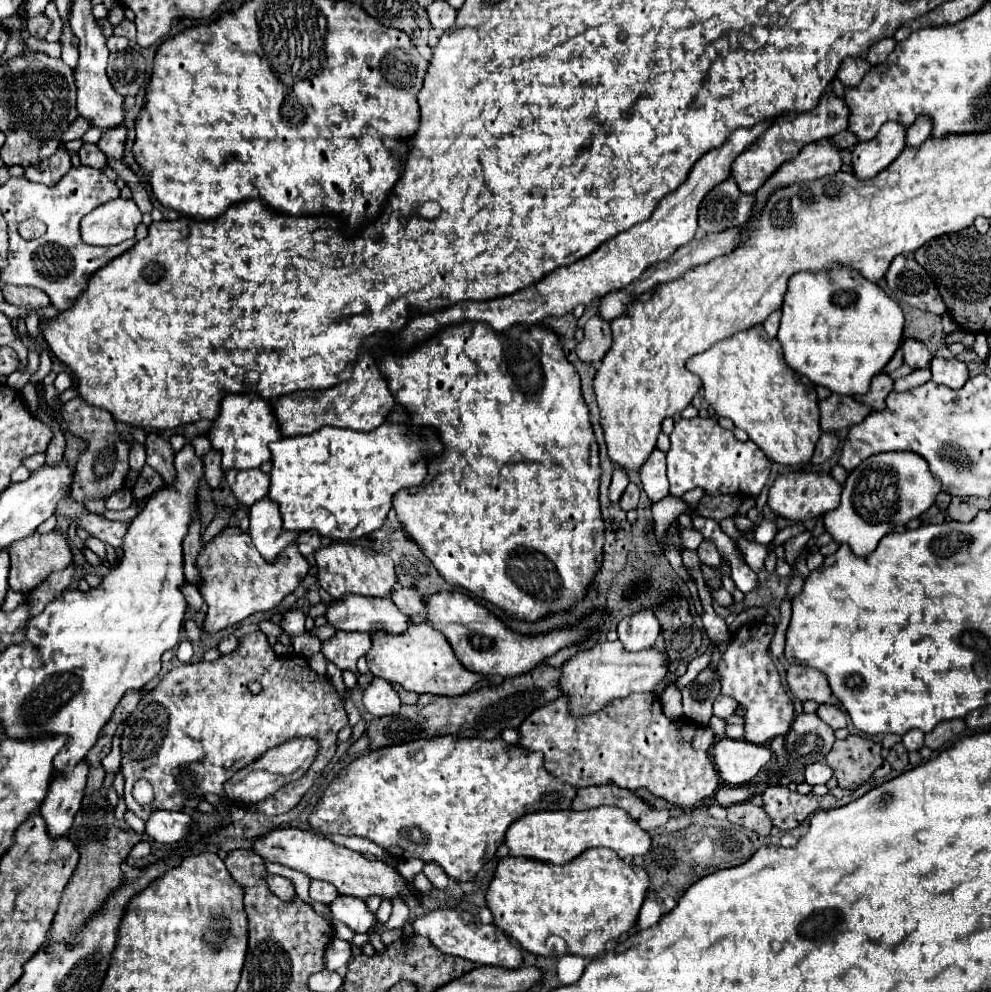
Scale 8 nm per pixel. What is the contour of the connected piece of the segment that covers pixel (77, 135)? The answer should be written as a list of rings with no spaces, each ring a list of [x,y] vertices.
[[[77,119],[77,121],[73,121],[71,123],[71,127],[65,131],[65,137],[63,137],[63,141],[73,141],[73,139],[81,139],[83,137],[83,133],[87,131],[91,127],[91,123],[87,121],[87,119]]]

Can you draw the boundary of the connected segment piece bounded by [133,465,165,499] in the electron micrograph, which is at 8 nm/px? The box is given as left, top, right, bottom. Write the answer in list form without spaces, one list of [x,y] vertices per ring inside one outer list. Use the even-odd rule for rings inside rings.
[[[145,465],[137,477],[137,483],[133,485],[133,497],[141,499],[145,495],[149,495],[149,491],[157,491],[161,489],[165,483],[161,479],[161,475],[157,471],[153,471],[149,465]]]

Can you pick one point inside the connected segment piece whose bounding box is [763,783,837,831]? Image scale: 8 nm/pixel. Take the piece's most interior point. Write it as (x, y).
(787, 810)

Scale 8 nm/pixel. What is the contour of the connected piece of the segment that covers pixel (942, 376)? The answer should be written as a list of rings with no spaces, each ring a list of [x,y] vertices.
[[[933,357],[931,361],[931,373],[933,381],[947,385],[951,389],[961,389],[965,381],[969,379],[967,375],[967,365],[959,359],[943,359],[943,357]]]

